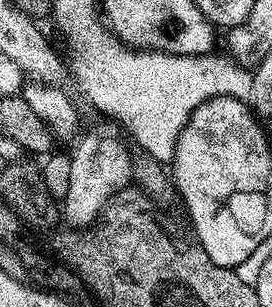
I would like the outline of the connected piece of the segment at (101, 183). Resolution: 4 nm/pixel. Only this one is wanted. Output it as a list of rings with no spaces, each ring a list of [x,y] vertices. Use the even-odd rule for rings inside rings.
[[[86,134],[75,143],[77,146],[70,154],[76,159],[72,167],[67,205],[68,218],[72,222],[88,222],[110,196],[127,187],[134,178],[134,158],[128,155],[122,143],[114,138],[107,138],[104,134]]]

